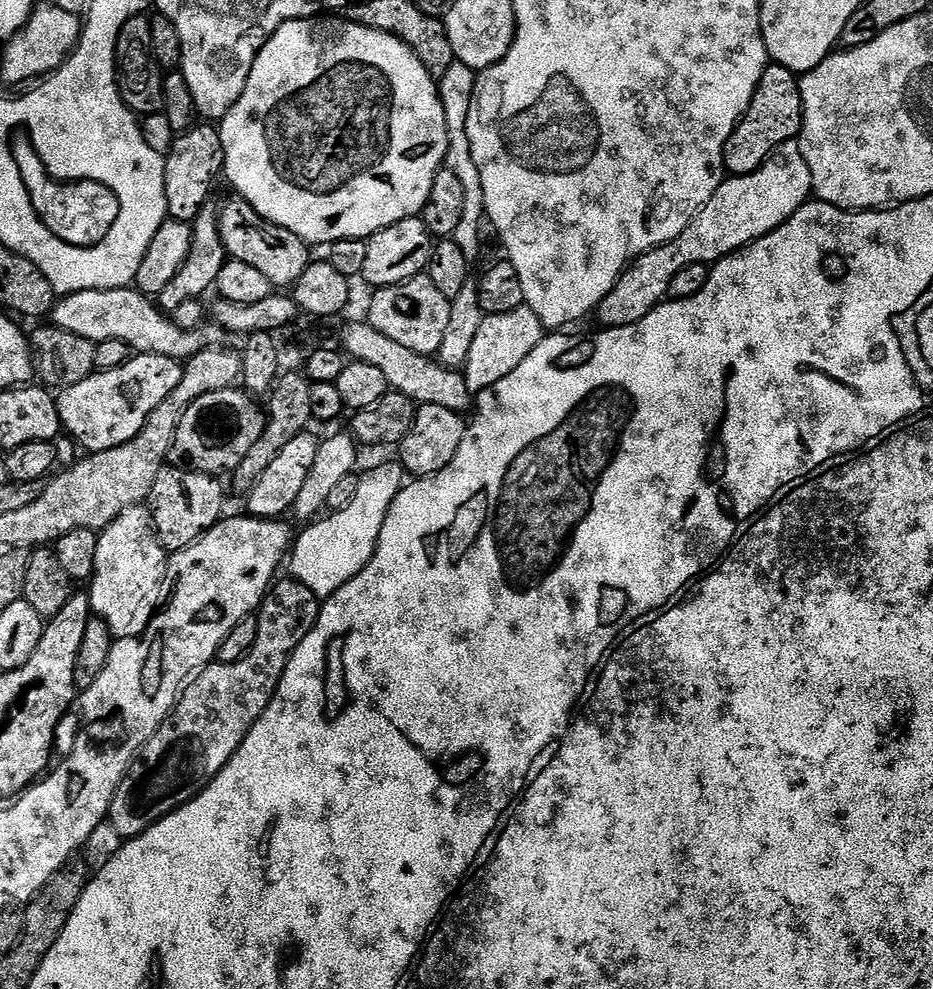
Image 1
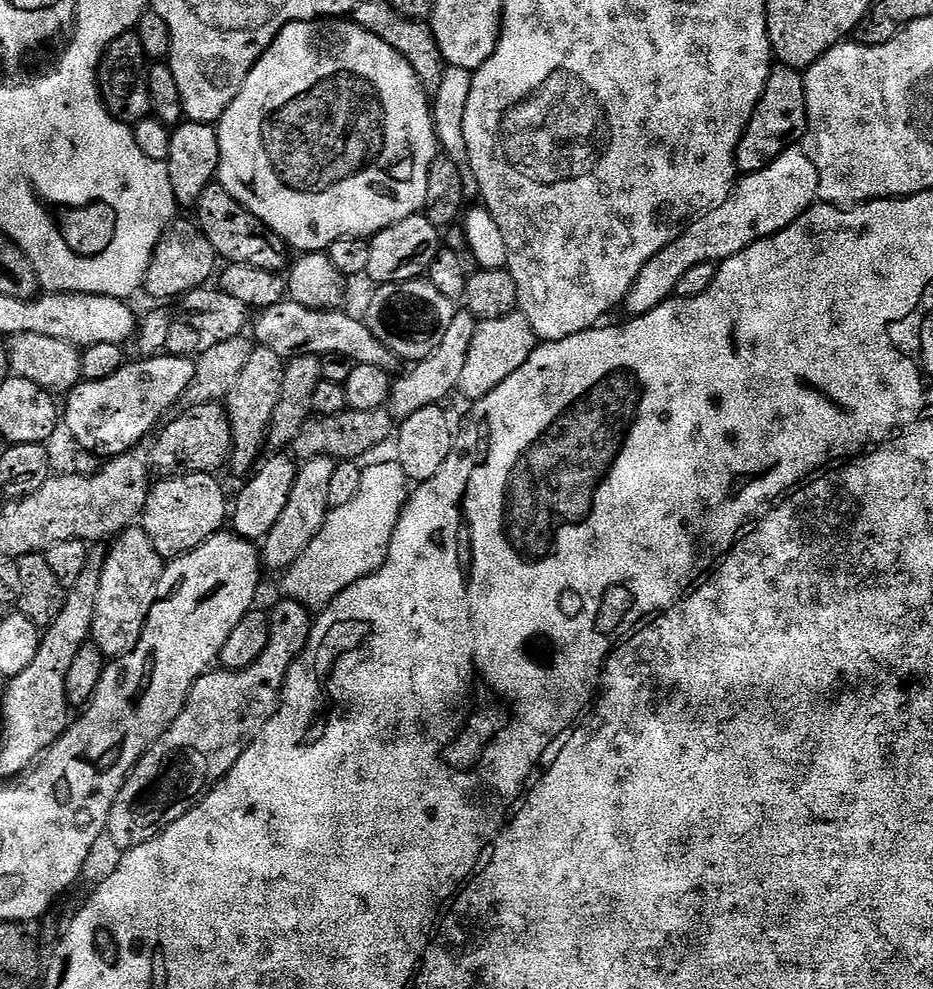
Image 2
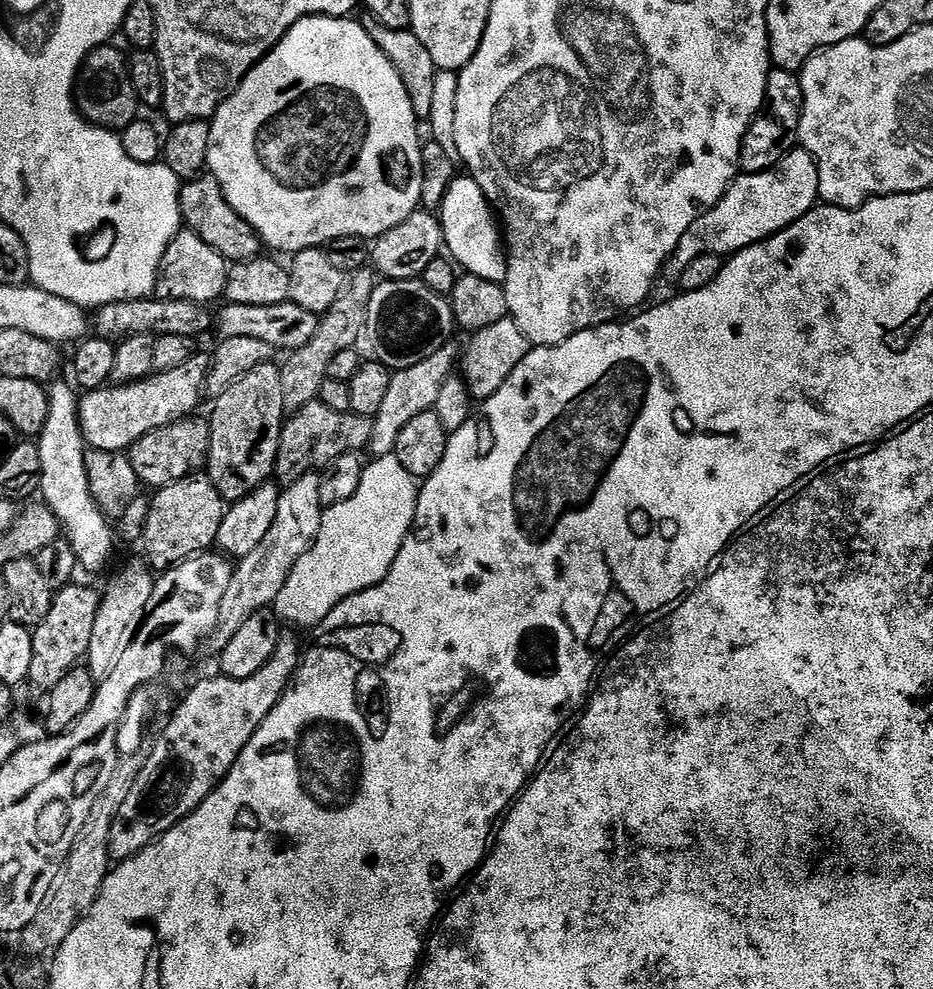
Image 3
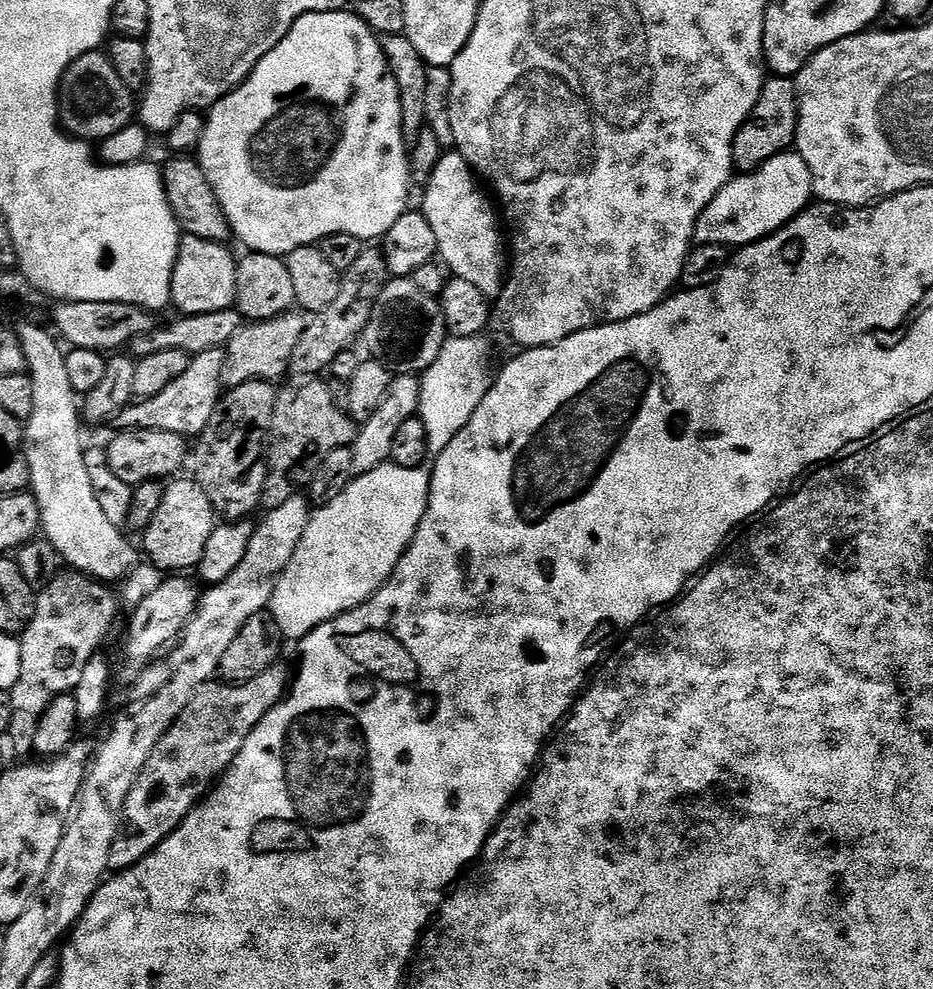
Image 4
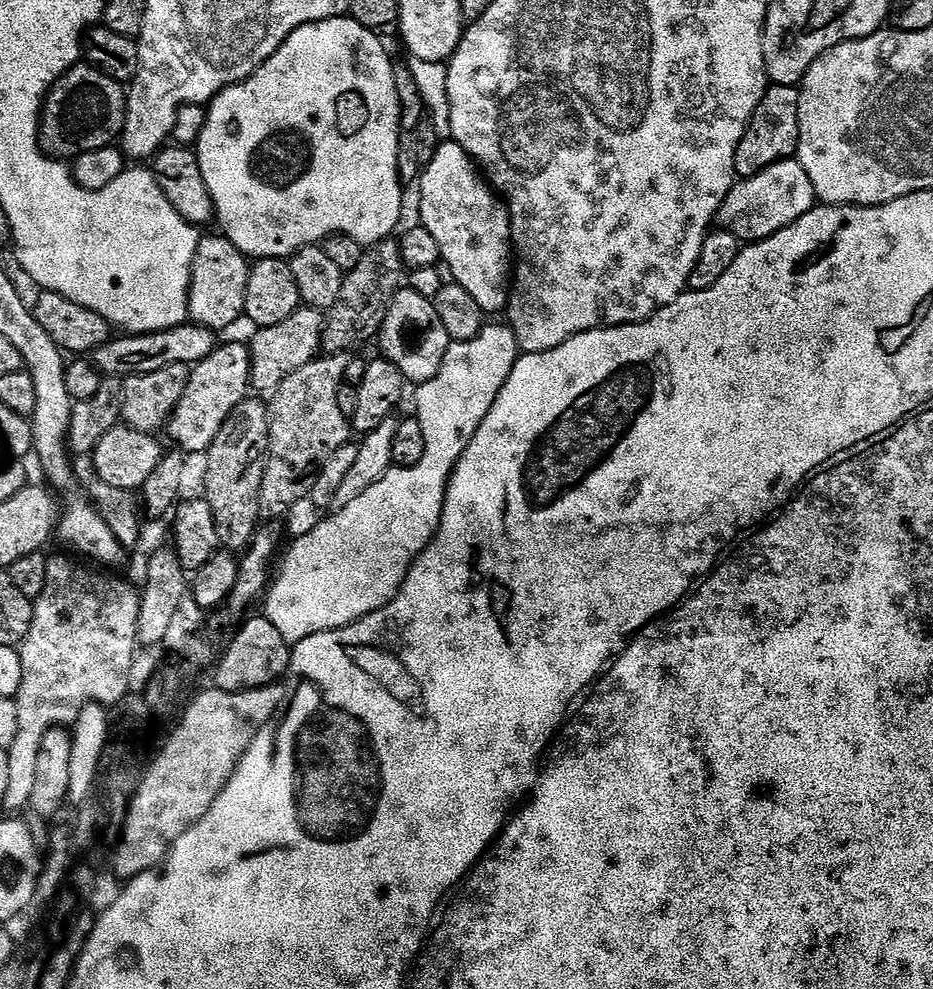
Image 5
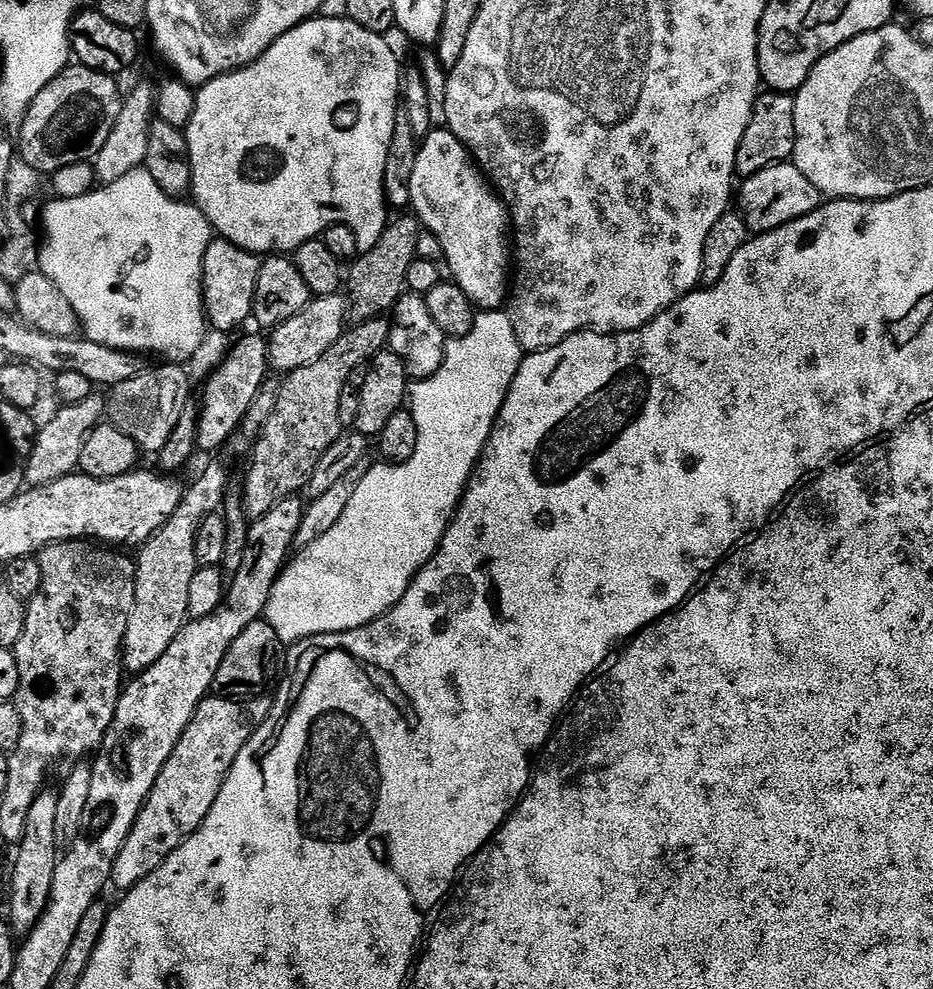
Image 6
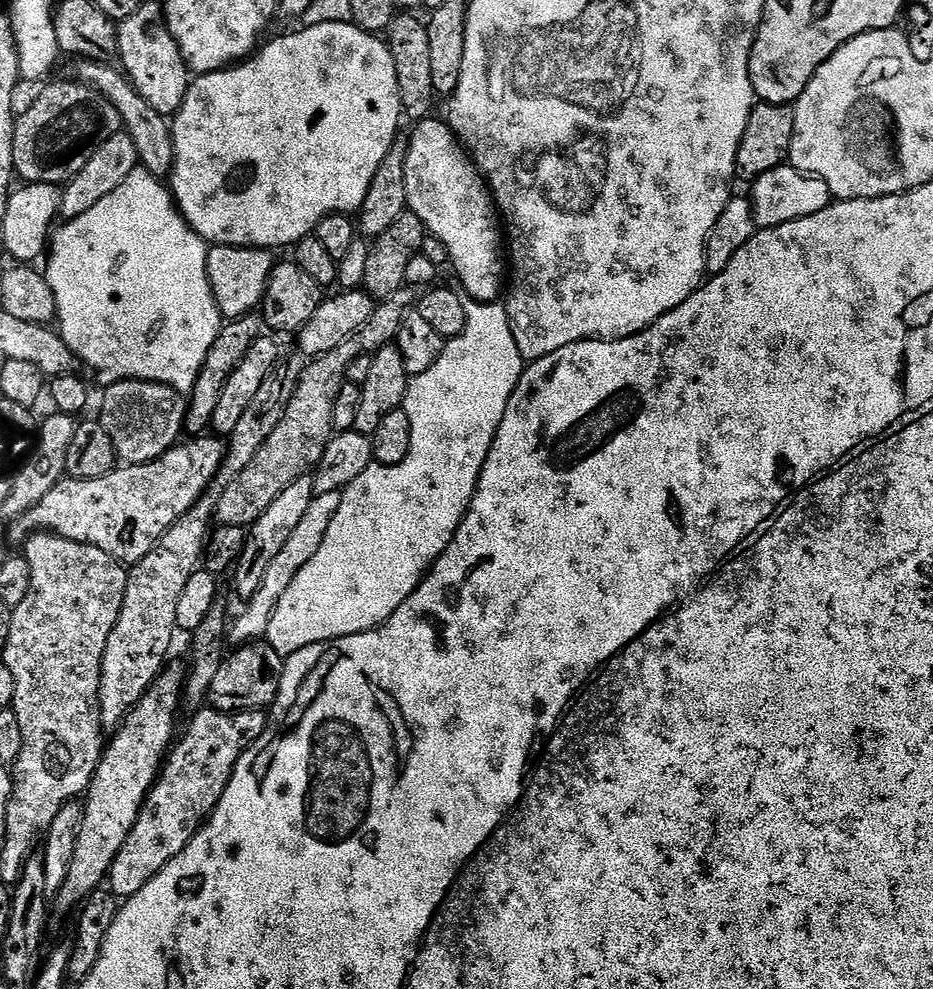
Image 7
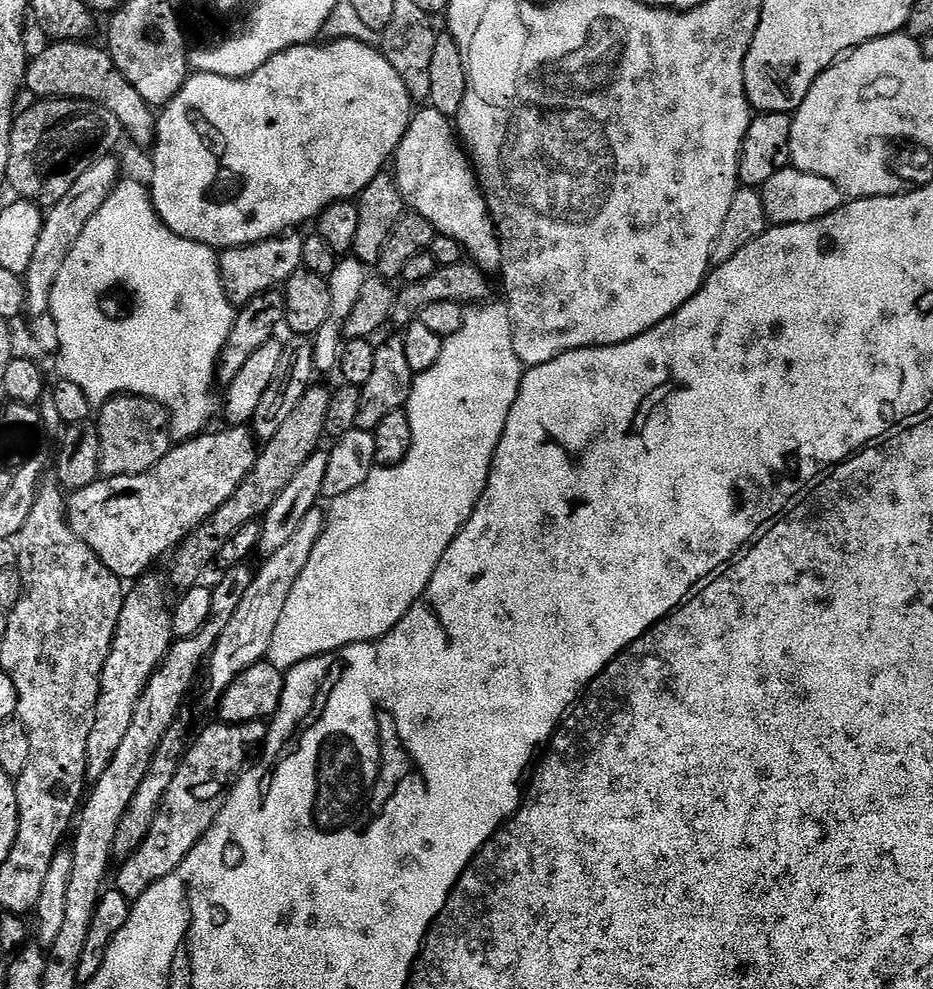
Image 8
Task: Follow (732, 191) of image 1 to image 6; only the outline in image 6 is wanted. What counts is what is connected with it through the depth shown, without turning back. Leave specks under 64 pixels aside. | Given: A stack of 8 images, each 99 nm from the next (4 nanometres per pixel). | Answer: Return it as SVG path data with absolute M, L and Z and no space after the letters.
M791 162L770 166L747 177L741 184L744 185L741 188L739 185L738 188L738 211L752 234L778 230L810 214L822 203L822 194L816 189L814 182L810 182L810 178L806 178L806 174L802 174L802 170L798 170Z

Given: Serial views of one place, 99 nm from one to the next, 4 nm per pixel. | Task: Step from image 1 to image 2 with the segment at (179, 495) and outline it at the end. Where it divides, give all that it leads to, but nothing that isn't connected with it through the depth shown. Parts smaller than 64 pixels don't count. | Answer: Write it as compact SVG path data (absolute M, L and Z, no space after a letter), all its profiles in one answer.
M189 472L182 476L169 476L160 478L149 487L146 506L142 517L142 527L146 538L154 544L154 550L163 556L165 561L171 562L178 556L183 556L186 552L193 552L202 542L206 542L210 537L225 527L230 516L230 500L224 497L224 488L216 481L215 475L207 472Z

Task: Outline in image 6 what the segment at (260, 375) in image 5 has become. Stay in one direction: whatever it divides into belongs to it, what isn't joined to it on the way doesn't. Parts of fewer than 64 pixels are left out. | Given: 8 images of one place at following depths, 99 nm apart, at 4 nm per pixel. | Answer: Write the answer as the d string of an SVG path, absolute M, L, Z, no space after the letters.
M343 295L317 296L309 300L308 305L294 318L282 322L271 329L268 341L268 363L271 371L276 374L287 374L302 366L310 366L310 362L318 362L334 342L346 330L350 320L350 304Z

